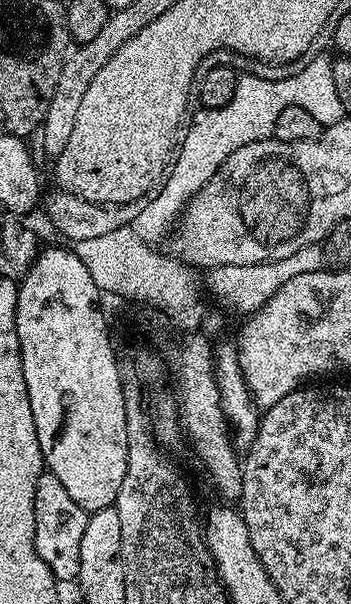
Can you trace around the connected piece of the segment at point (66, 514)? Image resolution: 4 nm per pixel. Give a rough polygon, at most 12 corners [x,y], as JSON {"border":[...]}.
{"border":[[53,474],[35,484],[35,552],[58,583],[79,576],[89,515]]}

